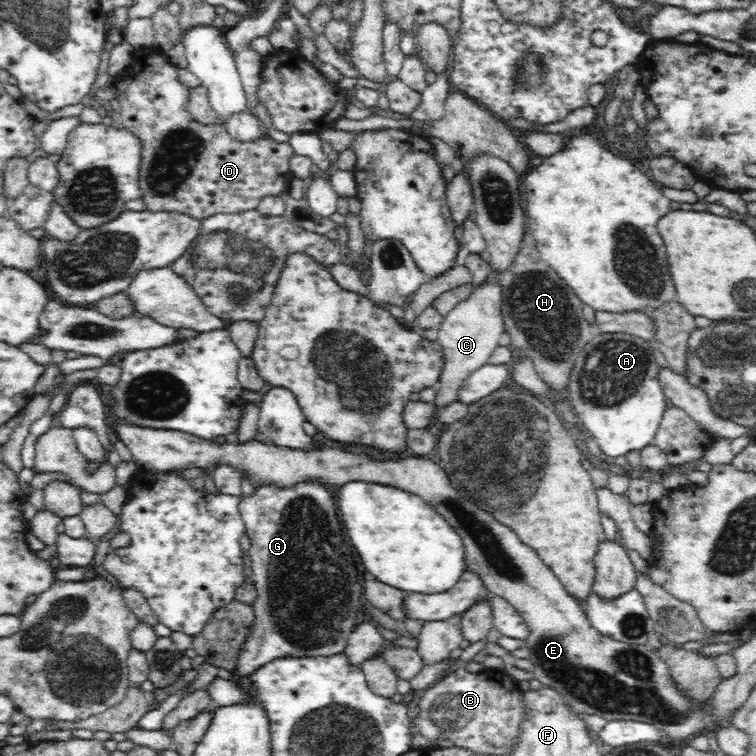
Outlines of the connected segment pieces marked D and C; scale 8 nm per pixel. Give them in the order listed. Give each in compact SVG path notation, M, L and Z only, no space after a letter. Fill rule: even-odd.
M154 46L135 48L132 57L131 66L123 72L123 84L114 97L123 128L141 141L139 187L143 192L142 199L148 204L146 210L174 211L202 221L218 212L242 212L257 208L266 196L284 196L288 193L289 182L293 179L288 163L294 154L289 142L275 142L268 136L251 142L238 141L228 135L219 123L211 126L196 123L188 115L190 89L180 81L178 67Z
M483 282L470 290L470 294L460 304L456 304L444 317L440 326L437 343L442 347L442 368L437 374L437 384L434 386L436 398L433 405L436 410L458 401L459 388L465 378L488 364L498 340L504 331L501 288L497 284Z

